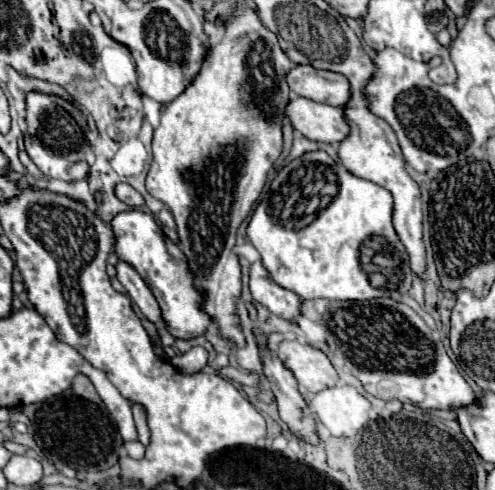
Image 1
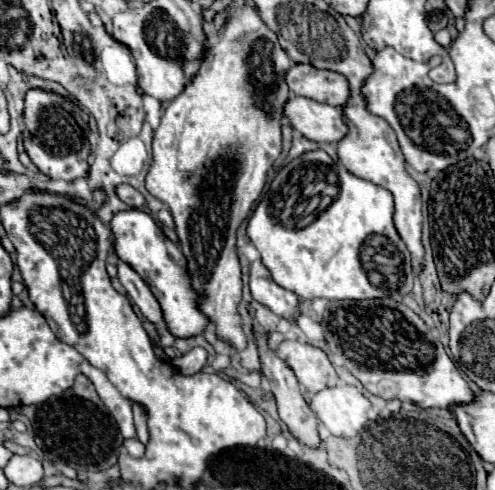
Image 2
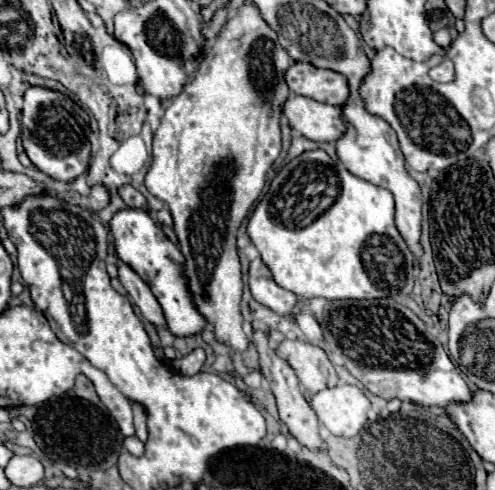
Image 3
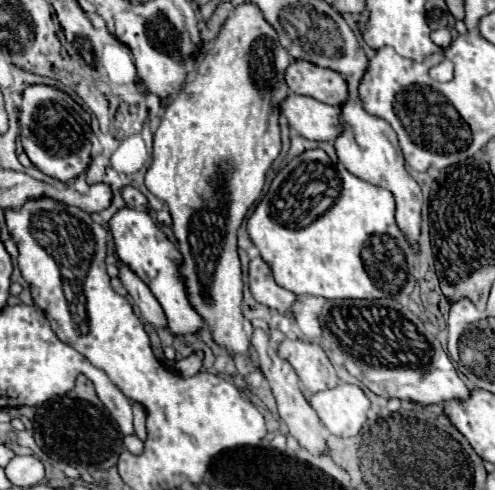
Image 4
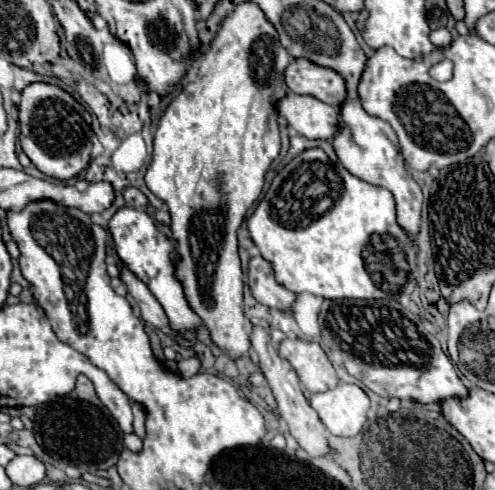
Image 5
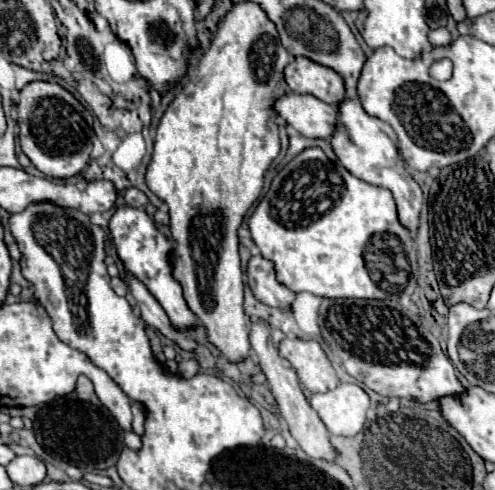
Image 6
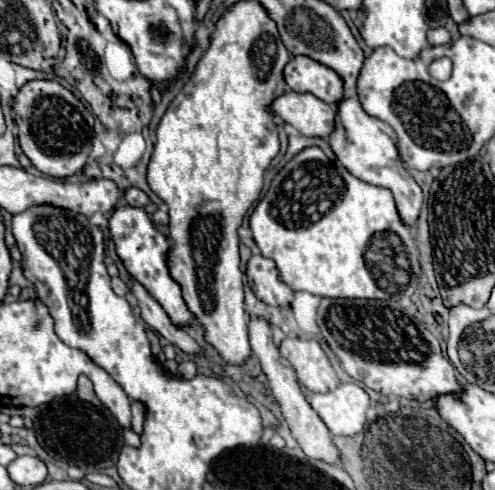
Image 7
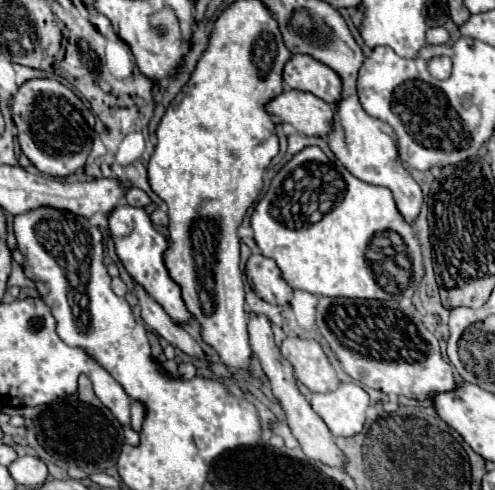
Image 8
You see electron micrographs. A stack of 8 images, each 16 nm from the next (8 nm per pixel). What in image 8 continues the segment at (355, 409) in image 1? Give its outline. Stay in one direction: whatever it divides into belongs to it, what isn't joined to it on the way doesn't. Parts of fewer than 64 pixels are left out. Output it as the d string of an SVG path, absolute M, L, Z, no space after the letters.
M340 384L334 392L314 394L310 406L334 436L356 436L366 422L368 394L358 384Z

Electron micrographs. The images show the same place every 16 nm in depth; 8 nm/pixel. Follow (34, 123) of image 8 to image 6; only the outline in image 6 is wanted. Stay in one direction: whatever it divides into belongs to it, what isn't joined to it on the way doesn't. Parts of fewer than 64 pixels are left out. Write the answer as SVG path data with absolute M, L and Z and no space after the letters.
M34 80L20 90L18 102L14 104L20 126L20 146L30 162L46 176L70 178L84 170L92 150L92 114L86 106L74 98L72 92L56 82Z

